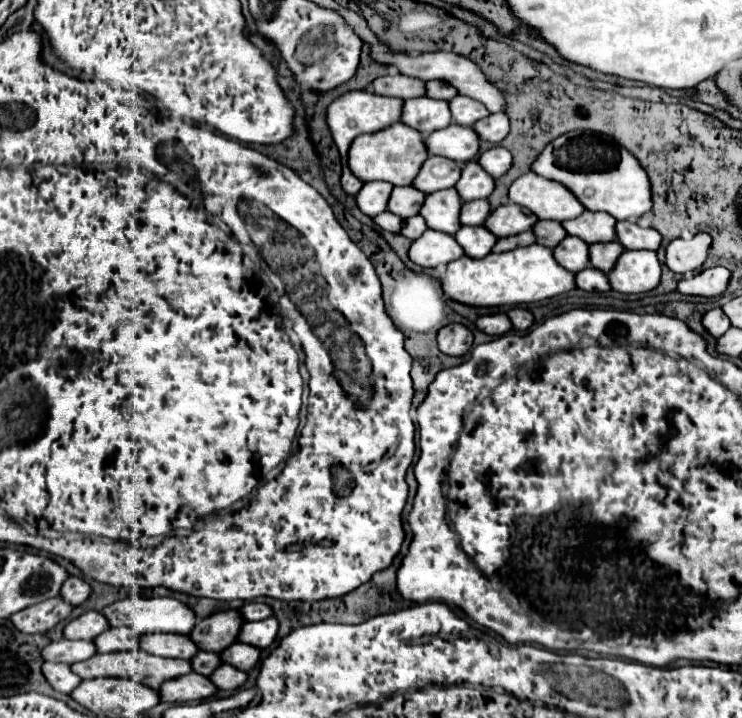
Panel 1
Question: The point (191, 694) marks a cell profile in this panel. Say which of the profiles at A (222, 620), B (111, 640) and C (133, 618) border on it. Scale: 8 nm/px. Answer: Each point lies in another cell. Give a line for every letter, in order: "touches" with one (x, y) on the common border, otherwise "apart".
A: apart
B: apart
C: apart

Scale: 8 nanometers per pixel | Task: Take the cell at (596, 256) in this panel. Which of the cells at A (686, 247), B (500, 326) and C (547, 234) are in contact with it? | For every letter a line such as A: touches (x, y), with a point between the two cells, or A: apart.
A: apart
B: apart
C: apart

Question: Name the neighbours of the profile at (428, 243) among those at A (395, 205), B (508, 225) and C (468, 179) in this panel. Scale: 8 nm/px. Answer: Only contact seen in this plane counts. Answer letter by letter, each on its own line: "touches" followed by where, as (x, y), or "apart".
A: apart
B: apart
C: apart

